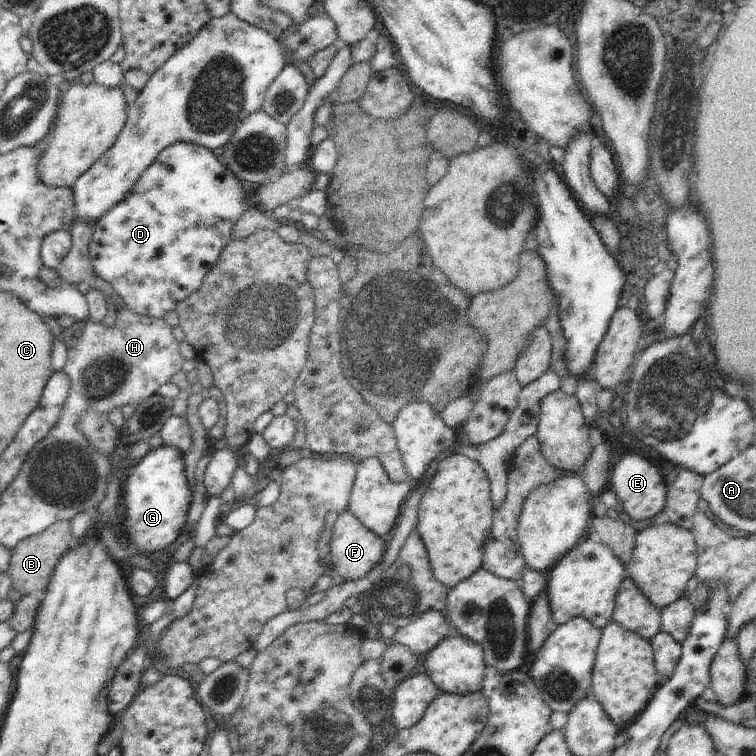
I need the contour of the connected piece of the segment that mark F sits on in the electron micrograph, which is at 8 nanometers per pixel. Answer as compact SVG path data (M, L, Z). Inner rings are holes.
M346 510L344 514L338 516L332 531L331 567L342 578L347 581L363 578L376 564L384 560L383 556L386 551L387 539L370 532L352 512Z

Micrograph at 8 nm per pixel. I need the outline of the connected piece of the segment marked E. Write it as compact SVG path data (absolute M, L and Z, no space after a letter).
M626 454L614 466L609 490L616 495L617 502L623 510L635 521L652 520L653 516L665 509L668 494L668 484L662 478L658 469L646 459L636 454Z

